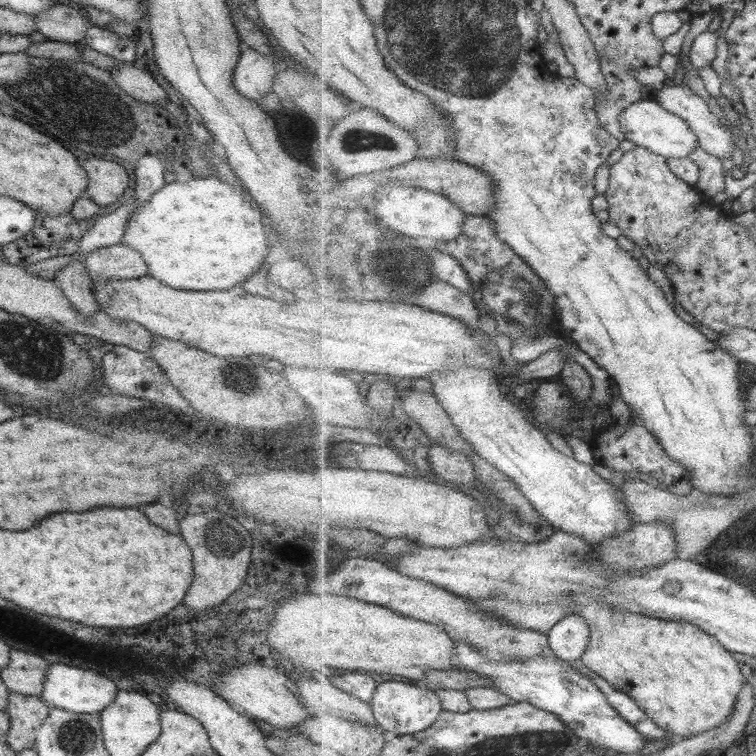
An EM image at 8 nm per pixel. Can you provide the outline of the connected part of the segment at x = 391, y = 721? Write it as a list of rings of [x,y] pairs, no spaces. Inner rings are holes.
[[[384,681],[379,683],[372,706],[381,727],[394,737],[414,735],[429,730],[445,712],[445,704],[442,703],[437,691],[418,687],[415,682]]]

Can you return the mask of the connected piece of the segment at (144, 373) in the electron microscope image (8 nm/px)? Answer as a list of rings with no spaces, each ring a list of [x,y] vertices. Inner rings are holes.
[[[114,345],[114,349],[110,349],[102,357],[103,381],[112,392],[120,392],[120,394],[136,396],[152,402],[164,402],[166,406],[172,406],[176,412],[202,416],[200,412],[190,408],[190,403],[186,404],[187,400],[182,393],[168,381],[163,368],[150,355],[122,345]]]

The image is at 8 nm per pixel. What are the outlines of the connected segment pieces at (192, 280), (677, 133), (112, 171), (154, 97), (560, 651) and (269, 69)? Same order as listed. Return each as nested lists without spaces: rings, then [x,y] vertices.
[[[195,175],[166,183],[151,198],[129,219],[120,242],[142,254],[143,260],[148,263],[151,277],[177,290],[228,290],[254,276],[264,264],[270,246],[262,228],[260,209],[255,209],[245,199],[240,187],[222,182],[216,175],[207,178]]]
[[[642,100],[627,108],[621,116],[624,132],[628,140],[638,146],[649,148],[660,156],[670,158],[688,158],[701,142],[697,132],[681,116],[670,112],[659,101]]]
[[[114,158],[86,160],[82,164],[89,180],[86,196],[100,207],[114,204],[126,192],[126,188],[130,188],[130,176],[125,167],[125,164]]]
[[[121,62],[116,70],[110,72],[120,88],[136,100],[148,104],[162,104],[168,100],[164,88],[147,71],[134,67],[134,64]]]
[[[579,612],[568,615],[548,634],[558,658],[566,662],[583,658],[591,645],[592,635],[590,623]]]
[[[243,46],[237,67],[233,70],[233,87],[248,99],[255,100],[265,111],[262,98],[273,90],[277,76],[274,60],[254,50]]]

